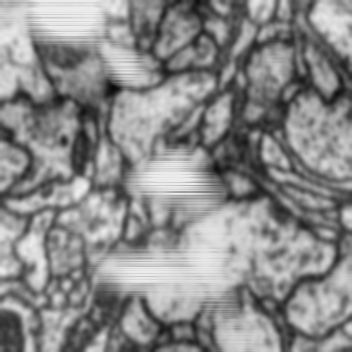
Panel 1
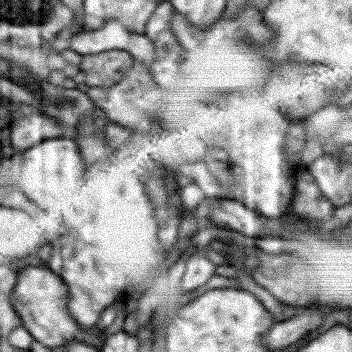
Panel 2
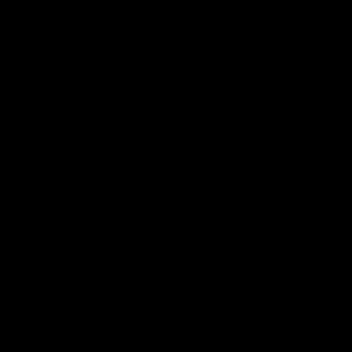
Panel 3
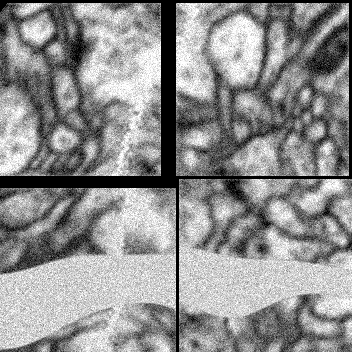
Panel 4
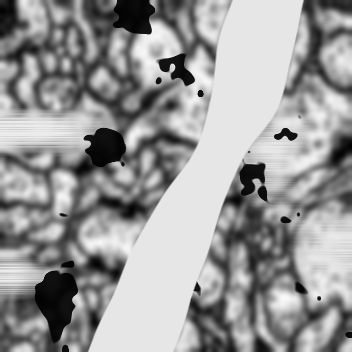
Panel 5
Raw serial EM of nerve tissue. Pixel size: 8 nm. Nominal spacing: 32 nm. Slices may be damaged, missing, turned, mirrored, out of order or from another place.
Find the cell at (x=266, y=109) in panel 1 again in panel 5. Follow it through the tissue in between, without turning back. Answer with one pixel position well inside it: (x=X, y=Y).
(x=284, y=301)

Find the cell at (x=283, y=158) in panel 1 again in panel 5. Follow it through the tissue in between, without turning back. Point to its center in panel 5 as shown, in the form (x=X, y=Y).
(x=277, y=211)

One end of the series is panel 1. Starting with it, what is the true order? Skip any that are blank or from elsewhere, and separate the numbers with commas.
1, 2, 4, 5

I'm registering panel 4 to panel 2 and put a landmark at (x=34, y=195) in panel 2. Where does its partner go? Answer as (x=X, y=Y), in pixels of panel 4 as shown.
(x=230, y=21)

